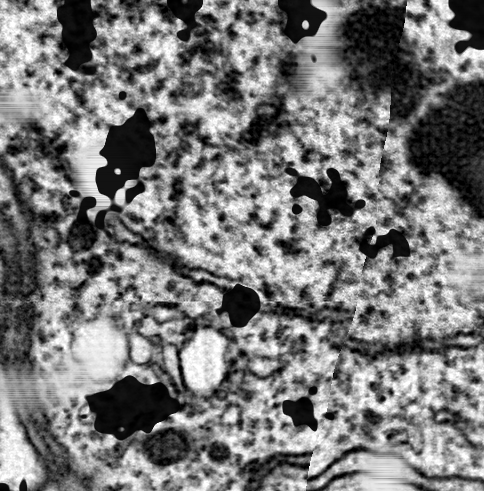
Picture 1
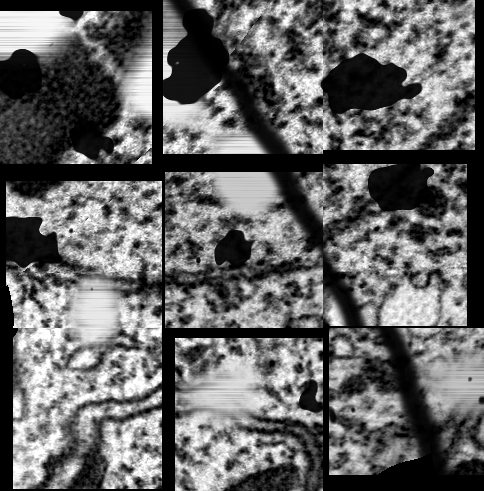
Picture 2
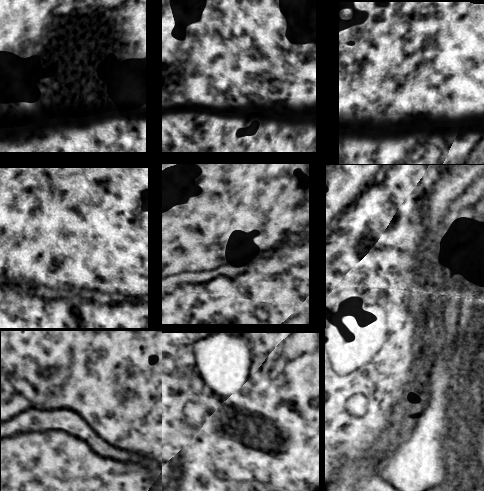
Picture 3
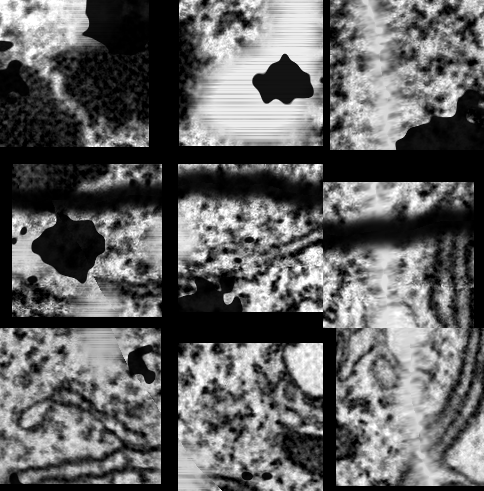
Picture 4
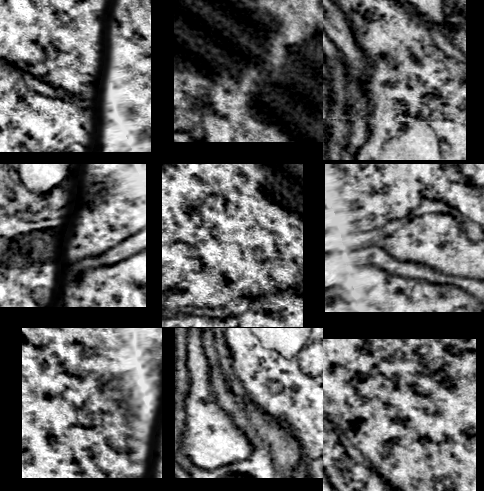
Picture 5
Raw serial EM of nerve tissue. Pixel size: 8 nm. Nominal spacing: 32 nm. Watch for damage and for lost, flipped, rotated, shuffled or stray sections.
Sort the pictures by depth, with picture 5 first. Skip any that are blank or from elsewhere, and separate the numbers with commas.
5, 4, 3, 2, 1

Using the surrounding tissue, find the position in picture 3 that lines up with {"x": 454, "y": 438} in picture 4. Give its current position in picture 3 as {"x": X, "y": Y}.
{"x": 387, "y": 450}

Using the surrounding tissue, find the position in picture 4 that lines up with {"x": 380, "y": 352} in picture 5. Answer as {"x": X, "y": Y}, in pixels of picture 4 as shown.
{"x": 456, "y": 37}

